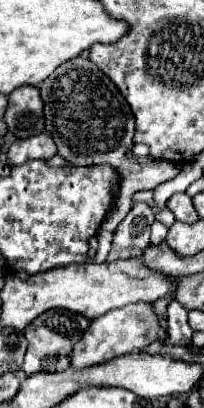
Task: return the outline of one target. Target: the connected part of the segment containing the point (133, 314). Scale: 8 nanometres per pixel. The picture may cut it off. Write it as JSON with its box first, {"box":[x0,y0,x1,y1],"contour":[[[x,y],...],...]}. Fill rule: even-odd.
{"box":[72,302,160,370],"contour":[[[138,302],[138,304],[128,304],[124,308],[118,308],[118,310],[110,310],[98,318],[94,318],[90,322],[84,338],[80,338],[74,344],[72,368],[82,370],[88,366],[104,364],[112,358],[118,358],[118,356],[134,352],[134,350],[144,350],[144,346],[158,340],[158,334],[160,334],[160,324],[158,324],[152,304]]]}

